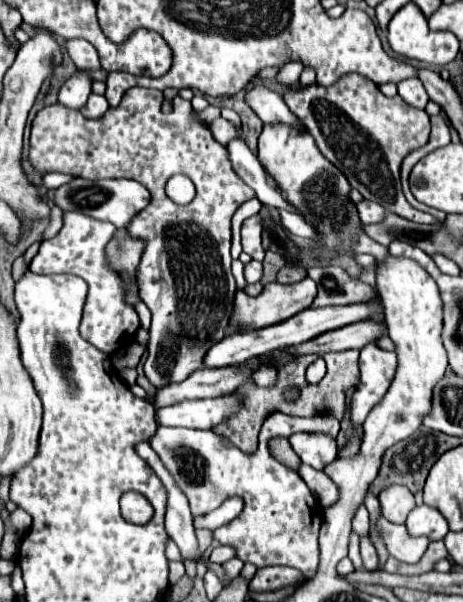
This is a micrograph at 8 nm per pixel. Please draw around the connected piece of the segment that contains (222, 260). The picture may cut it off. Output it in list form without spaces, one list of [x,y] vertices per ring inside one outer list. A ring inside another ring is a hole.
[[[136,86],[126,92],[120,106],[108,108],[108,112],[96,120],[84,118],[78,110],[66,108],[56,102],[36,114],[30,136],[30,160],[42,174],[64,172],[86,180],[132,178],[150,190],[152,202],[132,218],[126,230],[130,232],[130,236],[142,238],[146,242],[142,262],[138,266],[140,298],[152,312],[144,374],[156,388],[186,380],[192,372],[202,368],[206,352],[226,336],[228,320],[234,308],[234,294],[238,290],[230,272],[230,218],[240,204],[254,198],[254,190],[246,186],[232,170],[226,148],[212,138],[206,124],[194,118],[192,104],[176,96],[172,100],[172,110],[162,112],[162,102],[164,94],[160,90]],[[174,174],[186,174],[196,186],[196,196],[186,206],[172,202],[164,192],[166,180]]]

